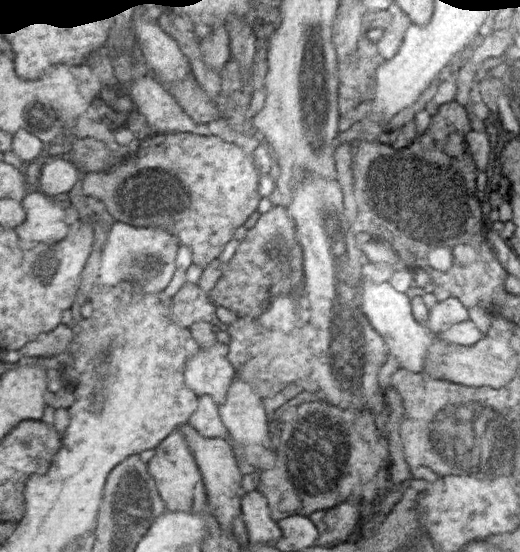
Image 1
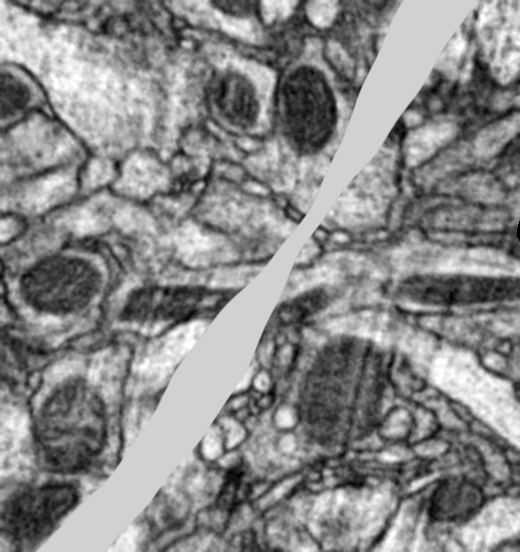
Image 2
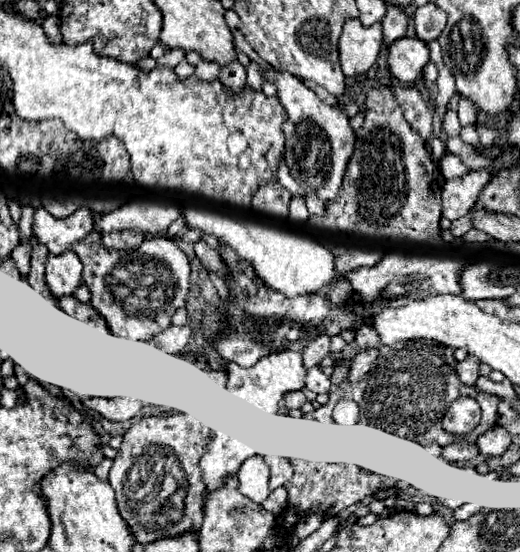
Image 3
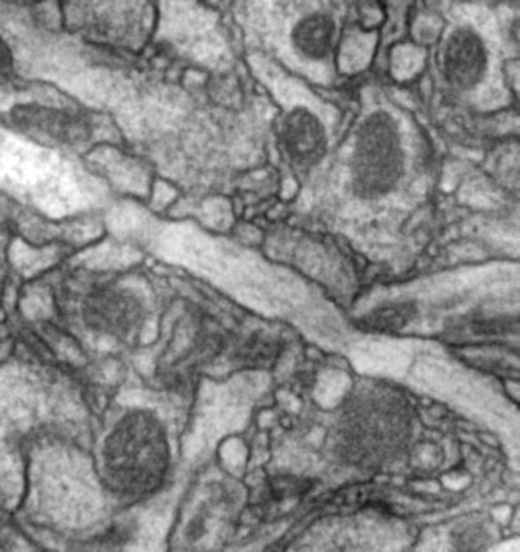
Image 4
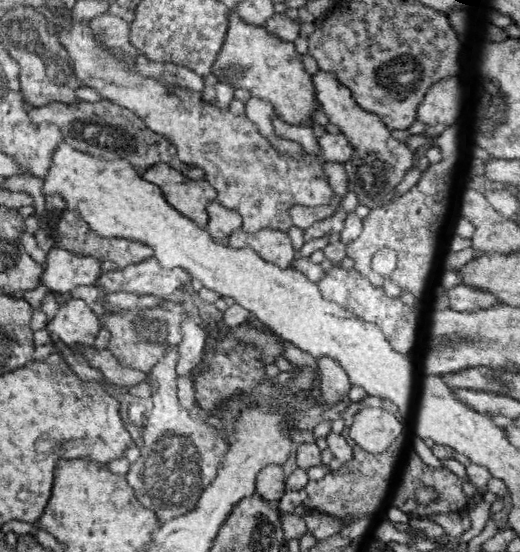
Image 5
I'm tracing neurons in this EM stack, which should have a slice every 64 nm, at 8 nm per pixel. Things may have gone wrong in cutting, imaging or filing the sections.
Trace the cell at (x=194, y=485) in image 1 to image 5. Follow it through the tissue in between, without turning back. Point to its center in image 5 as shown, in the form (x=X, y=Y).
(x=190, y=198)

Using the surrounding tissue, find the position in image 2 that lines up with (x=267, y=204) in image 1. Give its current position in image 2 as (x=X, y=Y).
(x=323, y=238)

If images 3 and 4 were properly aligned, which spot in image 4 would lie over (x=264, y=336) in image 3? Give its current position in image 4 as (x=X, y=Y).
(x=238, y=351)

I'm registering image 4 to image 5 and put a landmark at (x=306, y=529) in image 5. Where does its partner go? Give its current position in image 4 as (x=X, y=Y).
(x=271, y=492)

